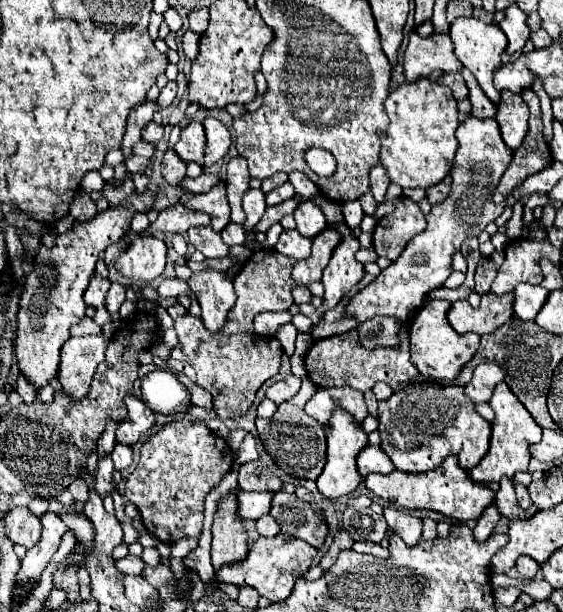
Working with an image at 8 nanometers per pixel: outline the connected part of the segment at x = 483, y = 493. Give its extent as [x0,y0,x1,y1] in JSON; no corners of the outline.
[364,456,496,522]

